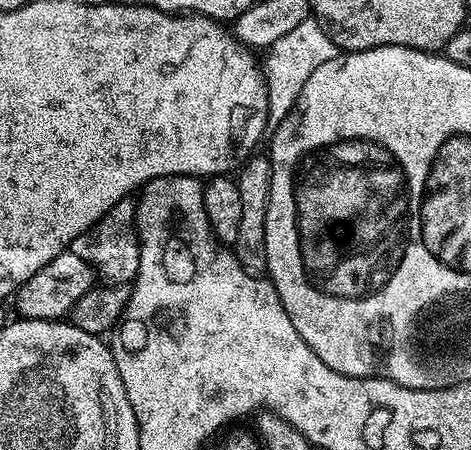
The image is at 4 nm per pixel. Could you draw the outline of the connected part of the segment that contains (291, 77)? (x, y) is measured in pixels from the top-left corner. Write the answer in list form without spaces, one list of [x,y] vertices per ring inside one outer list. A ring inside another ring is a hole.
[[[309,17],[290,29],[286,37],[278,37],[272,47],[267,48],[265,59],[262,59],[264,81],[268,84],[268,127],[276,126],[292,112],[292,106],[298,101],[298,93],[302,93],[302,85],[310,78],[310,73],[318,69],[338,54],[338,49],[315,18]]]

